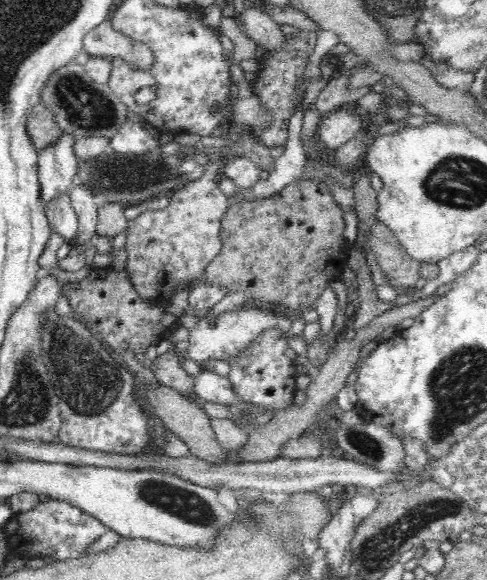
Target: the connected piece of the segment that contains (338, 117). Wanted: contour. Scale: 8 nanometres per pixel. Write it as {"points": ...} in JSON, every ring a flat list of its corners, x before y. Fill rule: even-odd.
{"points":[[344,106,323,116,318,127,317,137,327,147,337,149,357,136,360,129,361,121,354,114,353,108]]}

